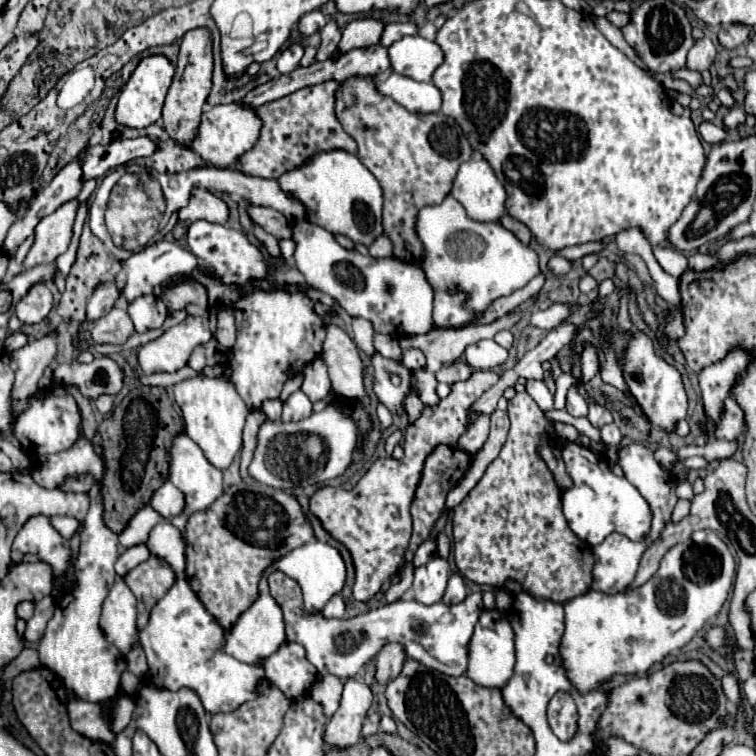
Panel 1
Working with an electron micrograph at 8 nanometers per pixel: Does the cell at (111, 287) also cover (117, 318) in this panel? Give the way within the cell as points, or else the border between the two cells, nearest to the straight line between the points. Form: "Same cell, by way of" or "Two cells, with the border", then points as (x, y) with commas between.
Two cells, with the border (92, 322), (108, 314), (119, 299), (119, 296), (122, 295)

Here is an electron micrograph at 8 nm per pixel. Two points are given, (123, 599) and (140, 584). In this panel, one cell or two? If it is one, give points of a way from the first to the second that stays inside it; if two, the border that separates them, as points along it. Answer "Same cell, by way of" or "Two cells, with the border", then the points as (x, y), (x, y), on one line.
Two cells, with the border (122, 578), (135, 595), (138, 610), (136, 623), (137, 630), (140, 631)

